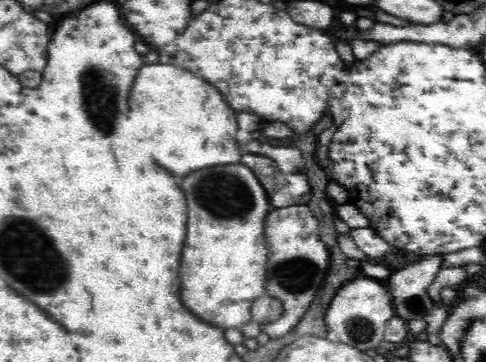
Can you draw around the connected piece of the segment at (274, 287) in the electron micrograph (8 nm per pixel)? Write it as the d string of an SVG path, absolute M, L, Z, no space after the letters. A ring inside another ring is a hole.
M308 204L305 205L291 205L289 207L272 208L267 215L264 223L264 237L268 243L268 262L267 262L267 275L266 275L266 290L265 295L279 300L282 306L282 314L279 319L270 321L270 323L260 324L261 331L265 335L269 335L271 339L287 335L291 329L303 319L307 313L309 306L315 301L317 297L317 290L321 281L327 275L325 263L328 261L328 249L326 245L320 240L318 235L318 221L312 214Z

